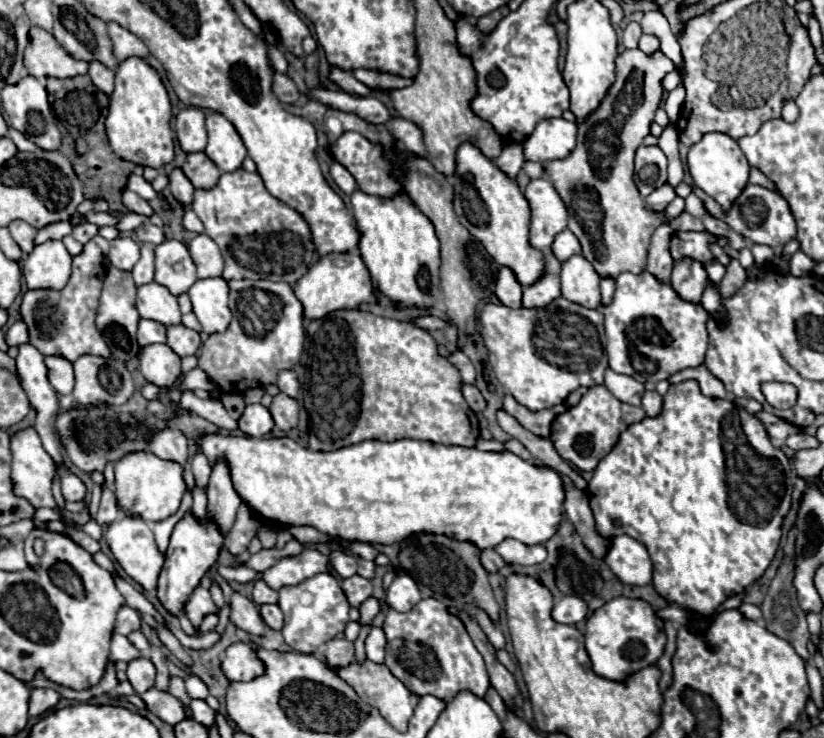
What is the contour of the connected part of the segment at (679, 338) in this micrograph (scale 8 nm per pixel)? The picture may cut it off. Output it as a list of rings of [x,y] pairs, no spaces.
[[[643,271],[639,275],[635,273],[619,273],[615,279],[615,293],[613,301],[609,305],[599,305],[599,311],[603,313],[605,335],[607,335],[607,357],[609,367],[615,373],[629,375],[641,383],[645,381],[661,381],[669,375],[687,369],[687,367],[699,367],[705,363],[707,353],[707,311],[701,303],[683,301],[675,289],[671,289],[671,283],[661,283],[655,275],[649,271]]]

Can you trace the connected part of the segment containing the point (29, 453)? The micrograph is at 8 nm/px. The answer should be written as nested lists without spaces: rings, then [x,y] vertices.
[[[25,427],[11,437],[11,455],[13,455],[11,479],[15,483],[15,495],[25,497],[35,507],[57,507],[55,497],[51,493],[51,485],[53,485],[53,479],[67,469],[63,463],[55,463],[53,457],[43,449],[35,427]]]

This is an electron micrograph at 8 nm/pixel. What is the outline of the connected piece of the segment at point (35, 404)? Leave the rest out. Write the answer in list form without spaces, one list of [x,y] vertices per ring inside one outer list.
[[[25,343],[19,347],[17,355],[17,371],[21,377],[21,387],[27,393],[31,407],[37,411],[35,427],[39,429],[41,437],[53,437],[53,417],[59,409],[59,399],[55,389],[51,389],[51,383],[47,381],[47,367],[43,363],[43,355],[39,349],[35,349],[31,343]]]

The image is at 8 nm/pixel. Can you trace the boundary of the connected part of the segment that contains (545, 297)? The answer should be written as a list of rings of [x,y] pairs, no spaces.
[[[545,251],[543,275],[533,285],[523,289],[523,305],[525,307],[535,307],[535,309],[545,307],[561,295],[561,291],[559,291],[559,269],[561,269],[559,259],[551,251]]]

